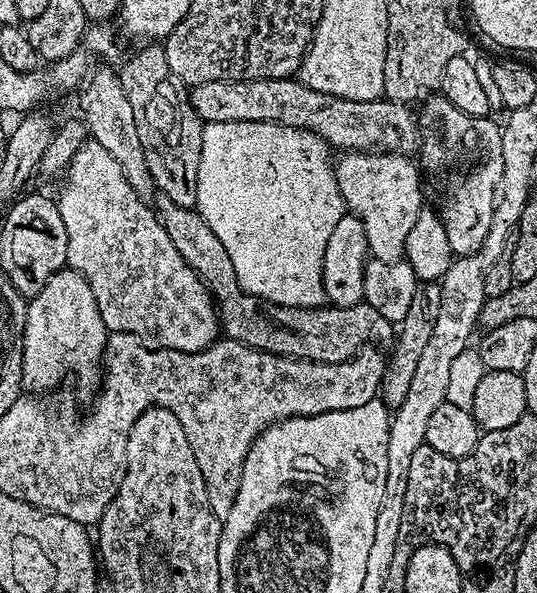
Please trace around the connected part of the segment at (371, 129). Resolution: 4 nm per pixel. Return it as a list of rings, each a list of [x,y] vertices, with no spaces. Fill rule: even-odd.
[[[298,78],[200,82],[189,89],[188,99],[196,114],[206,124],[248,122],[306,128],[321,140],[325,140],[334,150],[410,154],[413,153],[413,148],[415,151],[420,144],[418,121],[407,105],[385,98],[340,98],[324,94],[320,90],[312,90]]]

